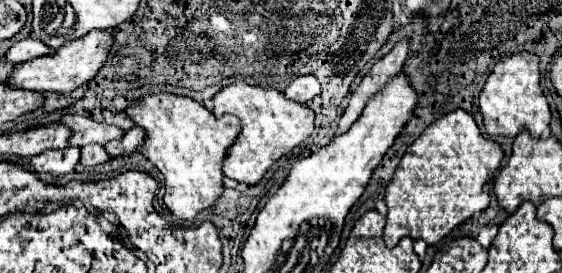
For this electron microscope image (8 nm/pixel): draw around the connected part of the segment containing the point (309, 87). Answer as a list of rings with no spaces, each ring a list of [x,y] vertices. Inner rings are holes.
[[[301,75],[289,83],[289,87],[285,89],[285,95],[277,89],[263,89],[263,87],[253,87],[247,83],[233,83],[217,91],[213,97],[213,105],[215,105],[213,113],[217,117],[231,113],[231,115],[237,115],[241,121],[241,133],[237,135],[235,143],[227,149],[227,155],[223,159],[223,173],[229,179],[235,179],[247,185],[259,183],[265,171],[277,159],[287,155],[291,149],[295,149],[301,141],[305,141],[313,133],[315,113],[301,103],[307,103],[309,99],[313,99],[319,93],[319,89],[321,87],[315,75]]]

